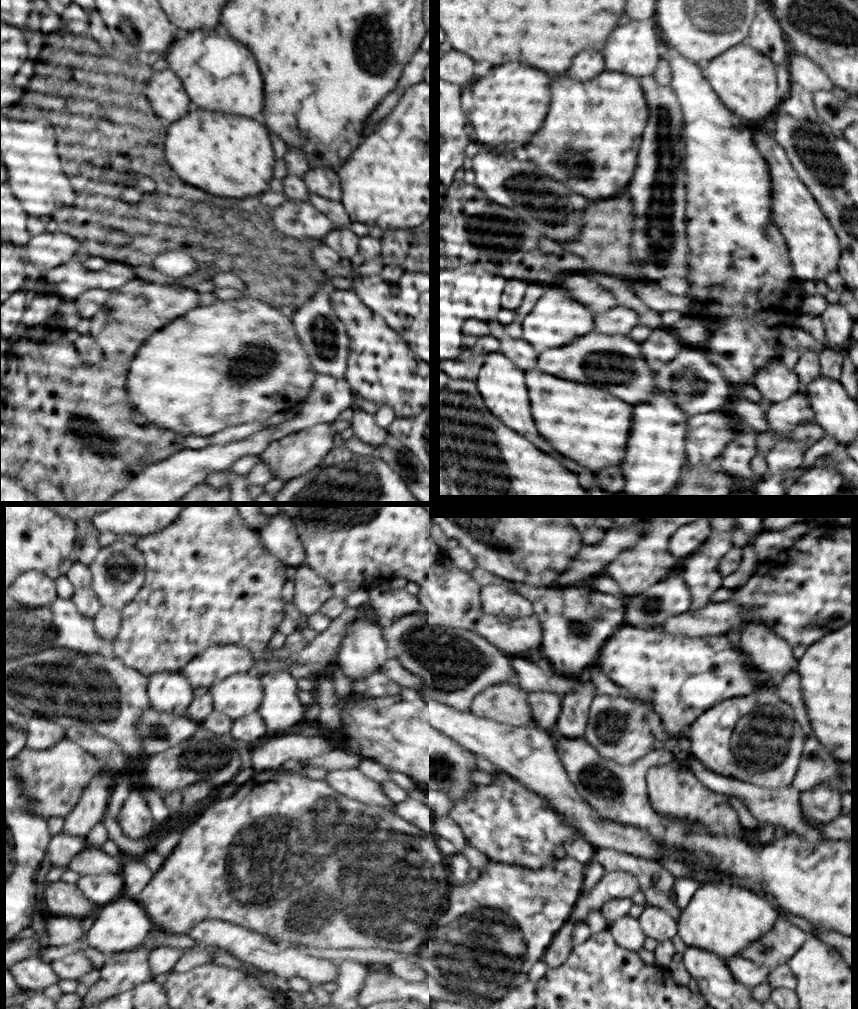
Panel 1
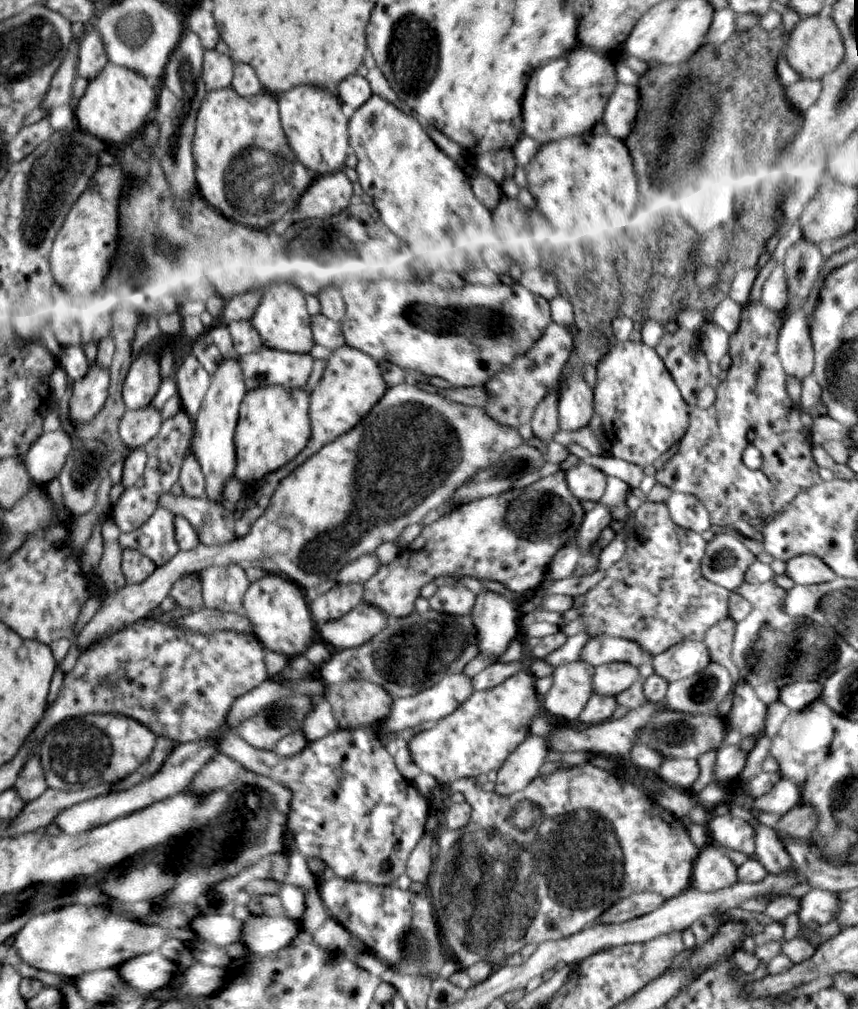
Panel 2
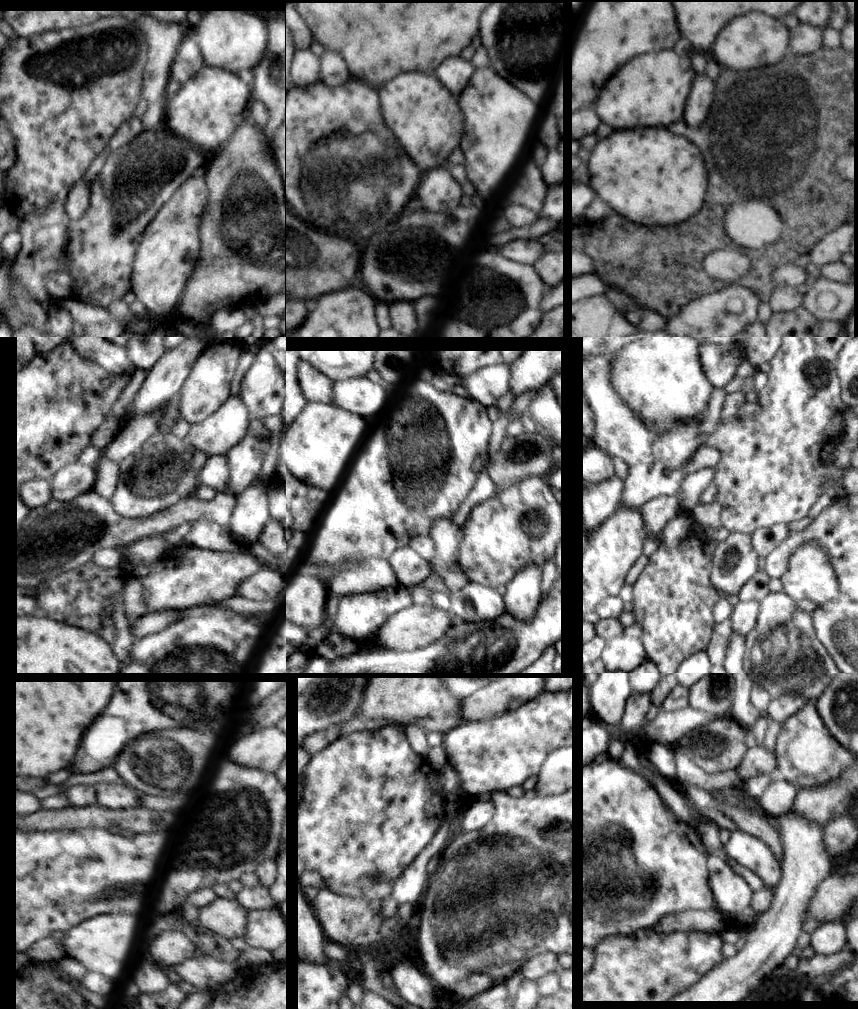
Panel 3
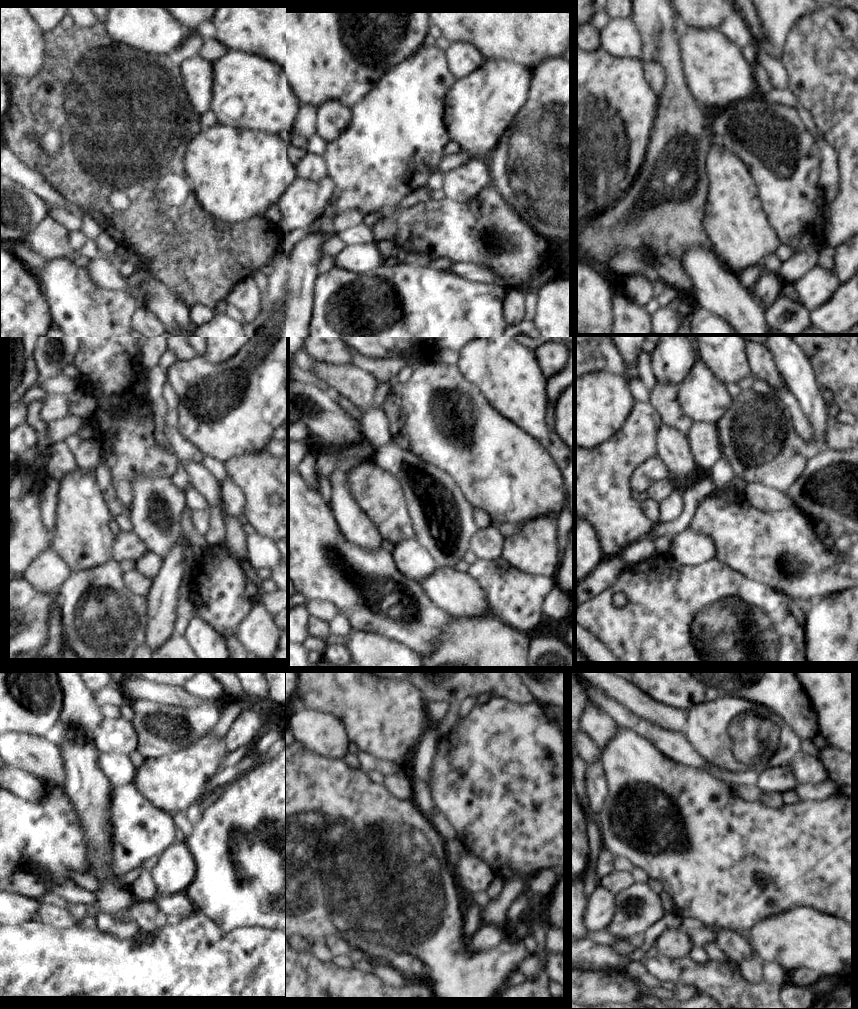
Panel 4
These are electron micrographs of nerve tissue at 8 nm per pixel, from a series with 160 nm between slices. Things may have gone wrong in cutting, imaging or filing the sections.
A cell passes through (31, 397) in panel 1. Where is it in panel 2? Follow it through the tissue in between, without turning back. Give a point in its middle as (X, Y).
(752, 408)

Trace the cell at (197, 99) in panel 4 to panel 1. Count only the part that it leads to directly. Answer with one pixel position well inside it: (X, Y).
(165, 93)

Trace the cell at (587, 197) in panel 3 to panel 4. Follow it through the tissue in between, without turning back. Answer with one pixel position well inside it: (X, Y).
(303, 203)

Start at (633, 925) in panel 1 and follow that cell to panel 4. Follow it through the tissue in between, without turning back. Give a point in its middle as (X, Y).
(598, 909)

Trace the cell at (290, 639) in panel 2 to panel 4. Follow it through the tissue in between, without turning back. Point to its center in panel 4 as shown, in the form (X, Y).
(582, 554)

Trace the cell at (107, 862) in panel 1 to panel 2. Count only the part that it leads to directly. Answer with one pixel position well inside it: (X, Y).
(784, 796)

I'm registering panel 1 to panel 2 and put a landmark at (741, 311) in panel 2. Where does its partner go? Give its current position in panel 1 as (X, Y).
(72, 270)

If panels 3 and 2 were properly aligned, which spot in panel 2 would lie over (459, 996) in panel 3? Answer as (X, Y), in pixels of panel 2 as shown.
(460, 983)

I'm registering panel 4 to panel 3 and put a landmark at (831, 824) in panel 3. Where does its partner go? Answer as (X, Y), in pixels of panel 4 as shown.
(58, 803)

